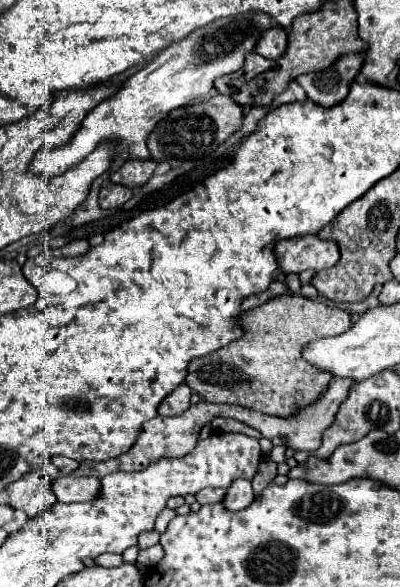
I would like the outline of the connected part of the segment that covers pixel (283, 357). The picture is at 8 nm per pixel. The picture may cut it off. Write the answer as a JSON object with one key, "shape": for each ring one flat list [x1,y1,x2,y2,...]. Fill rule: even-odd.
{"shape":[[280,294,258,308,246,310,238,322,244,330,242,338,212,354,194,358,188,364,186,386,206,402,240,404,268,416,288,418,314,402,332,380,330,374,320,372,302,358,302,346,310,340,338,336,348,330,350,312,324,306,322,302,304,296]]}

